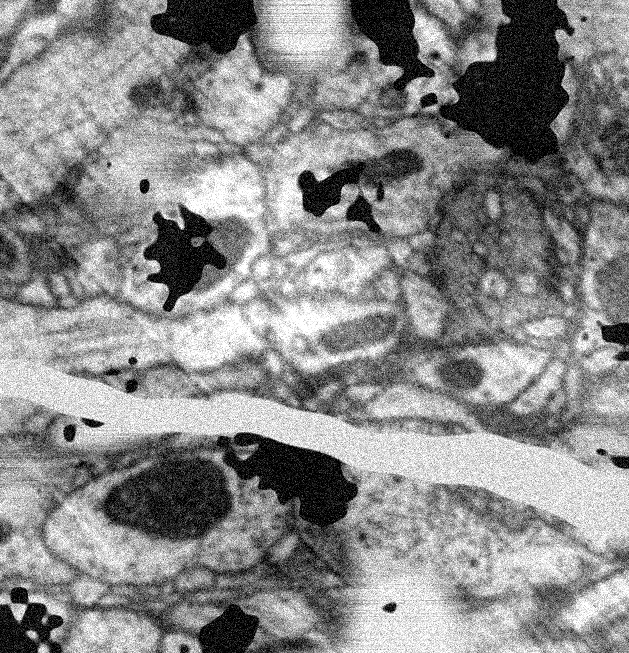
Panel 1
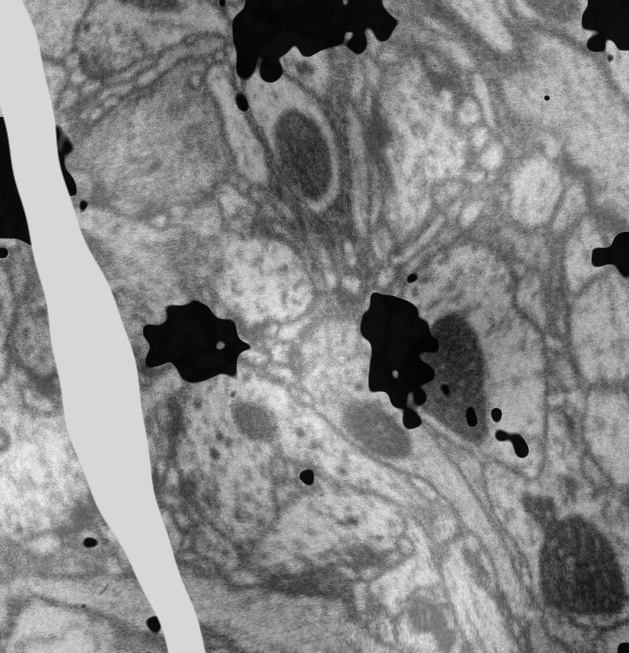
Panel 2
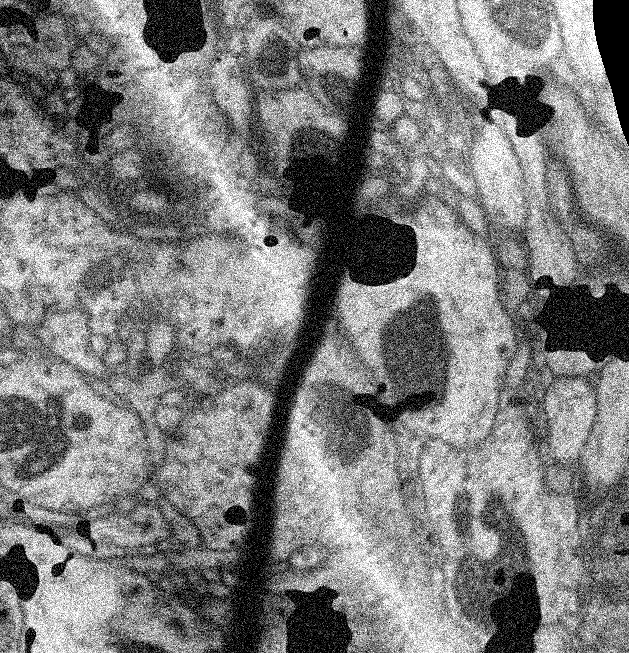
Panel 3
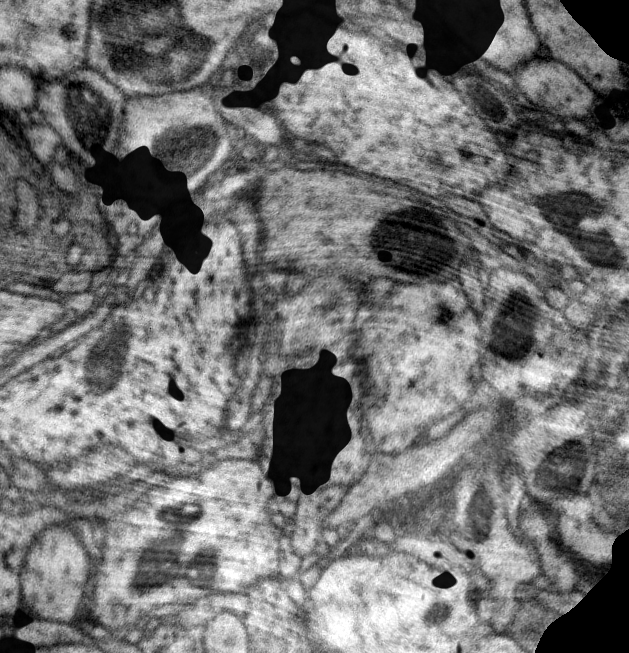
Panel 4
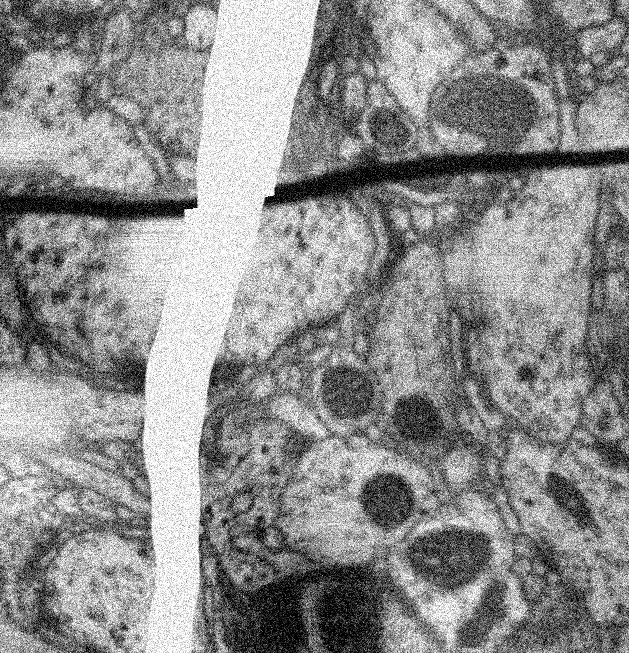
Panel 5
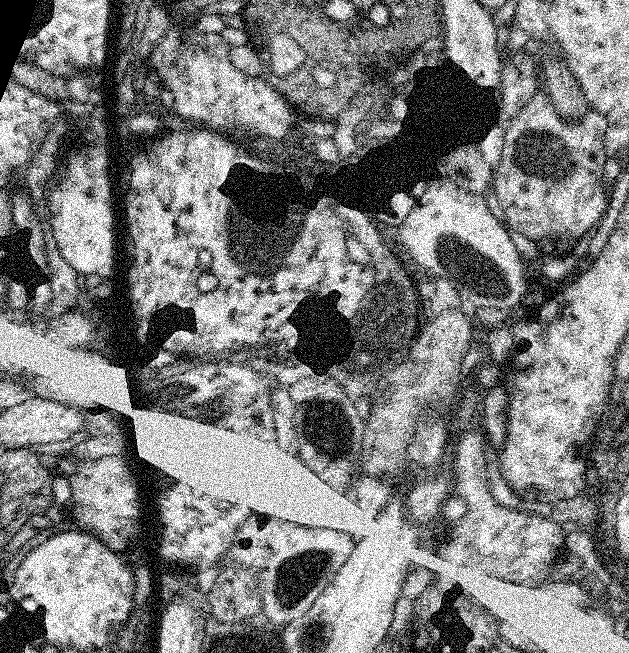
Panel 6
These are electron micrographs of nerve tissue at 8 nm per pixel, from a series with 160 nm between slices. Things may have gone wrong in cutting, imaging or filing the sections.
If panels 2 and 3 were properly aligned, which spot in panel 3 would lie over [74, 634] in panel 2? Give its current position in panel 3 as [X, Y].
[89, 592]

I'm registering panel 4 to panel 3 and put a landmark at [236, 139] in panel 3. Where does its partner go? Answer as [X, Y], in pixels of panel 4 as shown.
[121, 221]

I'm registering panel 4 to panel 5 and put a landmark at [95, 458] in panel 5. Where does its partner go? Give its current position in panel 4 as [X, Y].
[260, 515]

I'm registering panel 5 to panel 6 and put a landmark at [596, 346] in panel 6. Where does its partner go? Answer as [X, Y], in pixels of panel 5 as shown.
[567, 225]

